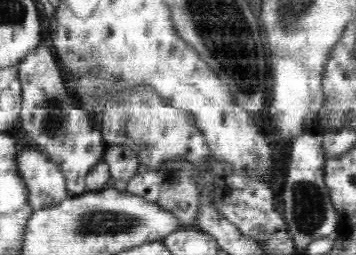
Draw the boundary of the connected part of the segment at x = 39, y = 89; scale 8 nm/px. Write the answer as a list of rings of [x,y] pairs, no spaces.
[[[40,47],[36,55],[28,55],[19,65],[20,83],[22,83],[21,114],[22,129],[26,135],[46,149],[51,158],[60,166],[70,196],[77,196],[87,191],[85,177],[88,172],[102,161],[107,150],[102,137],[102,130],[94,125],[92,112],[70,107],[76,103],[72,95],[68,95],[66,81],[62,77],[61,65],[48,47]]]

